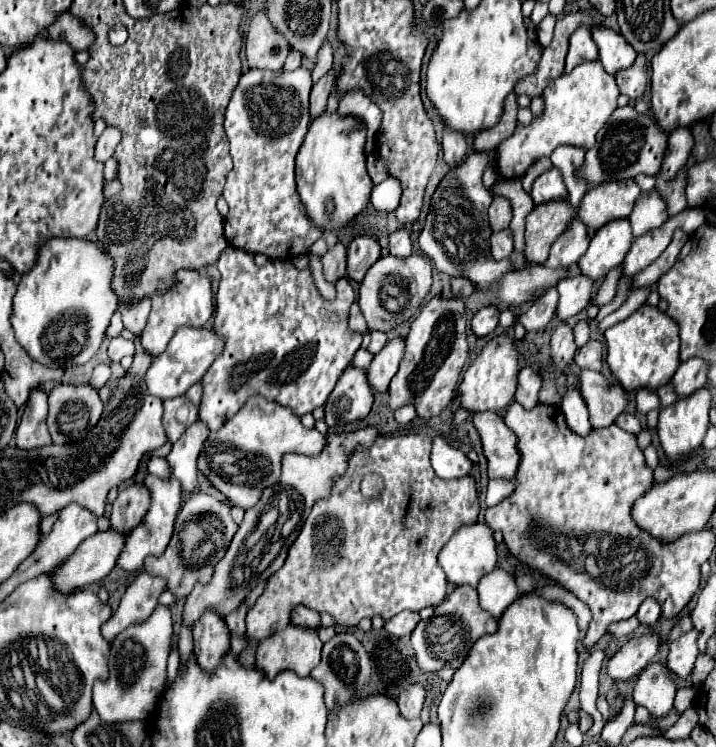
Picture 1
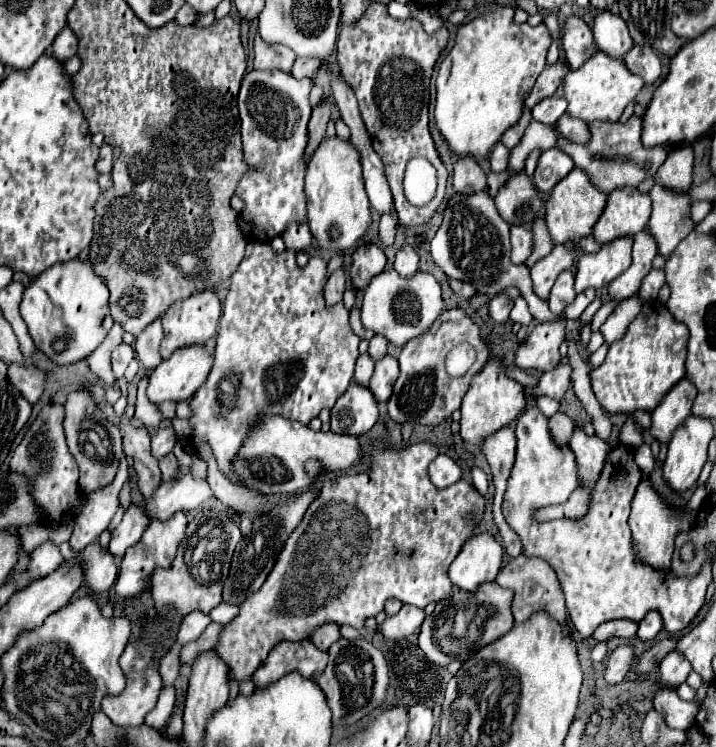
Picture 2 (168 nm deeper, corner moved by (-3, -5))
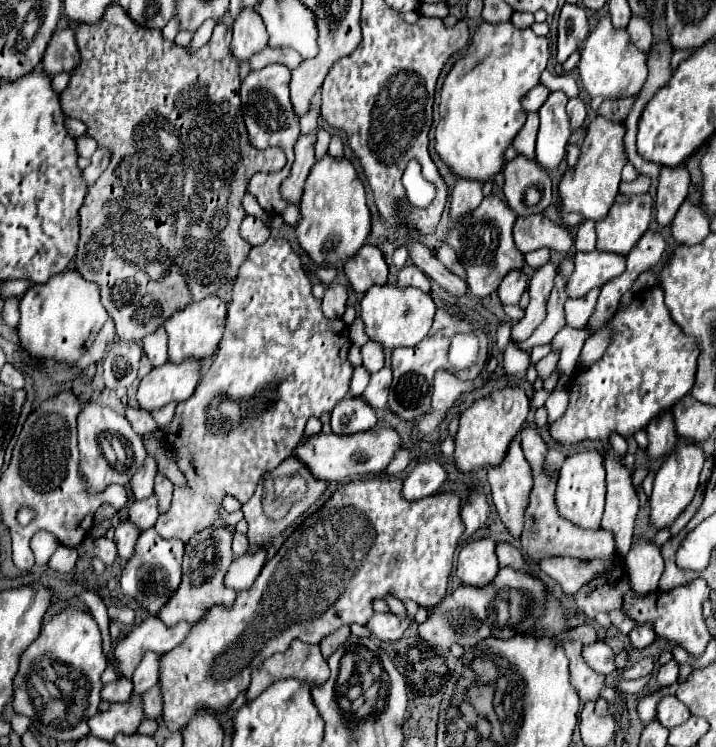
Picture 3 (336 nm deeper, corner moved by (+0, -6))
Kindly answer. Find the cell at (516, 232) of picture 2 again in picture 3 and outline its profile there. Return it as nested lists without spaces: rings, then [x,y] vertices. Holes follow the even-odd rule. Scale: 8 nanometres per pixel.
[[[540,213],[516,219],[514,243],[520,253],[530,253],[540,247],[556,249],[558,253],[568,253],[572,249],[570,233]]]

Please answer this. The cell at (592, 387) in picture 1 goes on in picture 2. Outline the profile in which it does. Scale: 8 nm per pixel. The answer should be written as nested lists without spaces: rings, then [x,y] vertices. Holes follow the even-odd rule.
[[[563,314],[557,316],[557,322],[541,322],[533,328],[523,344],[515,352],[515,364],[523,370],[537,368],[547,372],[559,364],[559,346],[567,336]]]

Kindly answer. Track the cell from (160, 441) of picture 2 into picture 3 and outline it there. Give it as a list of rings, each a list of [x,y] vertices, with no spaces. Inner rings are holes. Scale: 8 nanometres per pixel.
[[[146,455],[142,467],[134,473],[134,477],[130,479],[130,487],[136,499],[146,499],[152,495],[154,491],[154,477],[158,471],[158,461],[152,455]]]

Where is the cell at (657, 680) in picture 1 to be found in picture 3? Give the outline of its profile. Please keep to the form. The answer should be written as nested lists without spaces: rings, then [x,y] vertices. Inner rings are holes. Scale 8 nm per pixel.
[[[666,695],[658,701],[658,707],[656,707],[656,719],[666,727],[666,729],[672,729],[672,727],[678,727],[682,723],[686,723],[690,719],[690,711],[684,703],[678,703],[678,699],[674,695]]]

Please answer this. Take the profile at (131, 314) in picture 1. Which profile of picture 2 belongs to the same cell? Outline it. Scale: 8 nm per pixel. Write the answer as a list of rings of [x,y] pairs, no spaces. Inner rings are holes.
[[[155,320],[151,326],[147,326],[135,340],[135,352],[139,362],[153,370],[157,364],[163,362],[161,354],[159,354],[159,346],[161,346],[161,338],[163,338],[163,330],[161,330],[161,320]]]

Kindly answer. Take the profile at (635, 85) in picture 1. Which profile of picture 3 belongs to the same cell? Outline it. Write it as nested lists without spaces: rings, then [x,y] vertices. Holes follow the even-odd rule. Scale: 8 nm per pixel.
[[[632,17],[626,31],[630,35],[630,43],[638,51],[650,53],[650,49],[652,49],[652,31],[650,31],[650,23],[646,23],[646,19],[634,19]]]

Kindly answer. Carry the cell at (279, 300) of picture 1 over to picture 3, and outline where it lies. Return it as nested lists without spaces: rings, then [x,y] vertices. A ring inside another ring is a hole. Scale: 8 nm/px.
[[[270,237],[266,243],[258,245],[258,247],[252,247],[250,249],[250,255],[246,257],[246,261],[242,263],[240,271],[238,271],[238,277],[236,277],[236,283],[234,283],[234,291],[232,291],[232,299],[228,303],[228,313],[226,313],[226,329],[224,329],[224,335],[222,335],[222,341],[218,345],[218,355],[214,355],[214,363],[210,365],[208,373],[204,375],[204,379],[198,383],[194,395],[188,399],[188,401],[182,401],[178,403],[176,407],[176,415],[172,419],[172,423],[168,425],[168,441],[172,443],[172,447],[178,451],[178,467],[180,471],[186,475],[186,481],[188,481],[188,489],[182,489],[182,487],[174,487],[174,497],[172,497],[172,505],[166,513],[162,513],[158,517],[158,523],[154,525],[156,533],[162,535],[164,539],[180,539],[180,541],[188,541],[194,533],[206,529],[206,527],[212,527],[218,519],[216,515],[216,505],[220,505],[222,501],[222,495],[234,495],[240,503],[246,503],[258,481],[262,479],[264,473],[270,473],[276,465],[280,465],[290,453],[292,453],[292,447],[298,445],[298,441],[302,439],[302,433],[304,433],[304,425],[310,417],[320,417],[324,411],[332,411],[334,405],[346,397],[348,389],[350,389],[350,379],[352,379],[352,363],[348,361],[348,349],[350,349],[350,337],[348,337],[348,325],[342,321],[342,319],[326,319],[322,315],[322,309],[320,309],[320,301],[314,299],[312,295],[312,283],[310,279],[306,277],[306,273],[302,271],[302,263],[300,263],[300,257],[292,251],[290,243],[284,241],[284,239],[278,239],[278,237]]]

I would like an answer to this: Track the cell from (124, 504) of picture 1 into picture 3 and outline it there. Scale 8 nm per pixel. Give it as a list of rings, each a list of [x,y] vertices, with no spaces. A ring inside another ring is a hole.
[[[122,521],[116,527],[116,535],[114,535],[114,543],[118,547],[118,557],[122,561],[128,561],[132,557],[136,539],[140,535],[140,529],[132,523],[132,521]]]

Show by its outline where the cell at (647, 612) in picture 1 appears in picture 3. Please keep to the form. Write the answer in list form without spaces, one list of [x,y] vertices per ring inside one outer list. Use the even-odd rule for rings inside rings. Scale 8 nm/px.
[[[640,623],[640,625],[636,625],[636,627],[628,633],[628,637],[630,637],[630,643],[632,643],[636,649],[644,649],[644,647],[648,647],[648,645],[656,639],[654,629],[652,629],[650,623]]]

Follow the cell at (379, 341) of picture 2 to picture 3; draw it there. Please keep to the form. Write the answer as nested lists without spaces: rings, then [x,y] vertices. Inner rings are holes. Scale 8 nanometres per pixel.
[[[368,341],[364,347],[362,347],[362,357],[364,357],[364,367],[374,373],[374,371],[380,371],[384,367],[384,355],[382,355],[382,345],[376,343],[376,341]]]

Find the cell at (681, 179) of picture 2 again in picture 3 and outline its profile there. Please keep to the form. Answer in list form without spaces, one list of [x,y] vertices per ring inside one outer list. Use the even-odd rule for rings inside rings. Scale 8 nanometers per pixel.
[[[684,165],[660,167],[660,183],[656,197],[656,221],[660,225],[670,225],[678,207],[688,195],[690,175]]]

